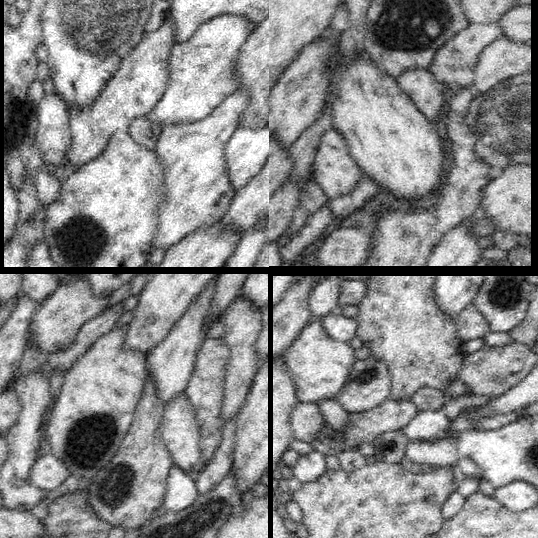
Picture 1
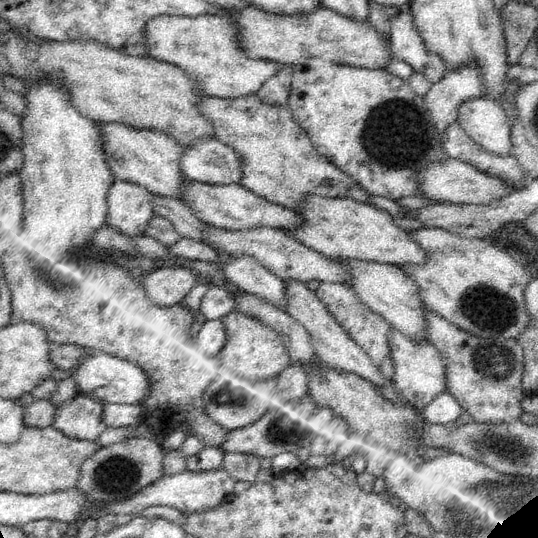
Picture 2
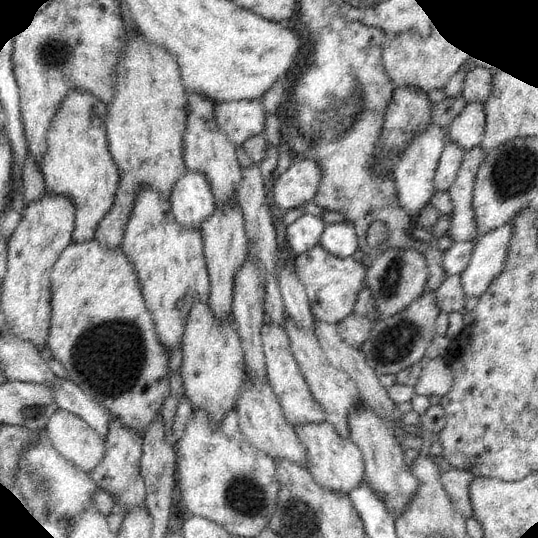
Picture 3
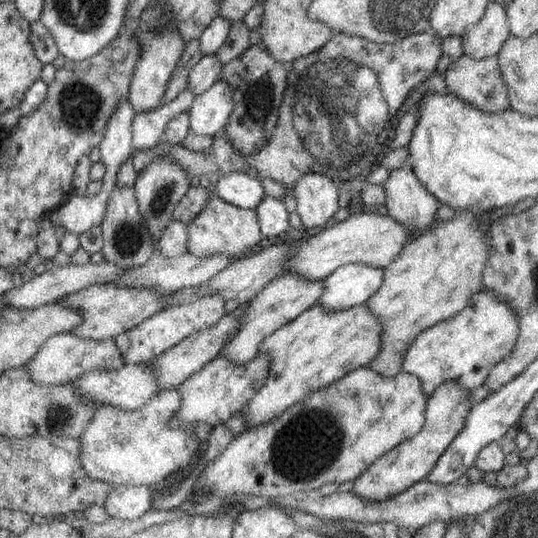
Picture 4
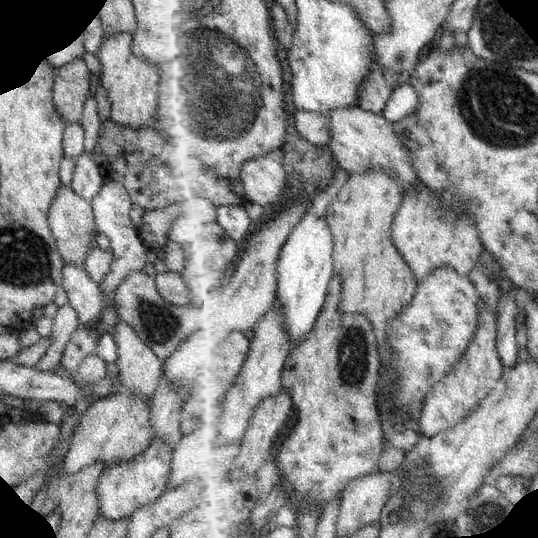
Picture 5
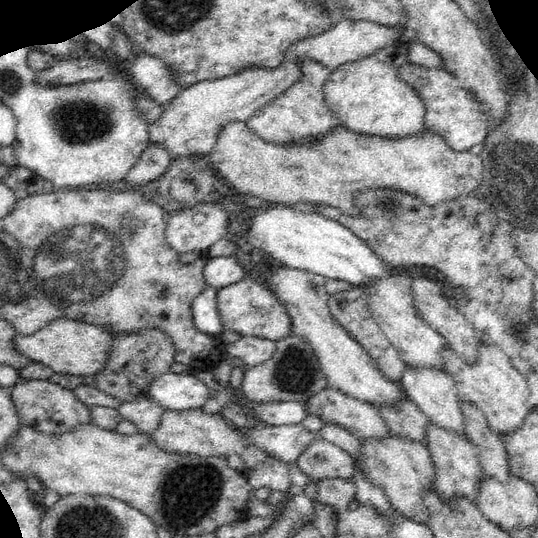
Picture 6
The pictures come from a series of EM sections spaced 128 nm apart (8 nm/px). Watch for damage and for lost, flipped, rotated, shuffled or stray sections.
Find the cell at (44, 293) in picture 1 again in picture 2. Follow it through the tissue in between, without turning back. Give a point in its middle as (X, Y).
(443, 100)

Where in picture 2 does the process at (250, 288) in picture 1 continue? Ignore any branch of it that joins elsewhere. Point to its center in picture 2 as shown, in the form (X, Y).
(250, 276)

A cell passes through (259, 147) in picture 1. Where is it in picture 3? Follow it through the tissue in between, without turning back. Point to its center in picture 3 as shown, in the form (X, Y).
(192, 201)

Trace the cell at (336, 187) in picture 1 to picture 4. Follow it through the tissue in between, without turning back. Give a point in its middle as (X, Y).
(406, 199)

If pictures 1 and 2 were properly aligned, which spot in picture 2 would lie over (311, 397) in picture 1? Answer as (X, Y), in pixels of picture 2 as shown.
(276, 381)

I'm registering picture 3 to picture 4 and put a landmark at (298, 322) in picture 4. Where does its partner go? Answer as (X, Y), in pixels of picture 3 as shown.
(206, 277)

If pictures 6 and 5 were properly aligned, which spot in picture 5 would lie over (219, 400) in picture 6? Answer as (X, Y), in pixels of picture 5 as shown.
(118, 261)

